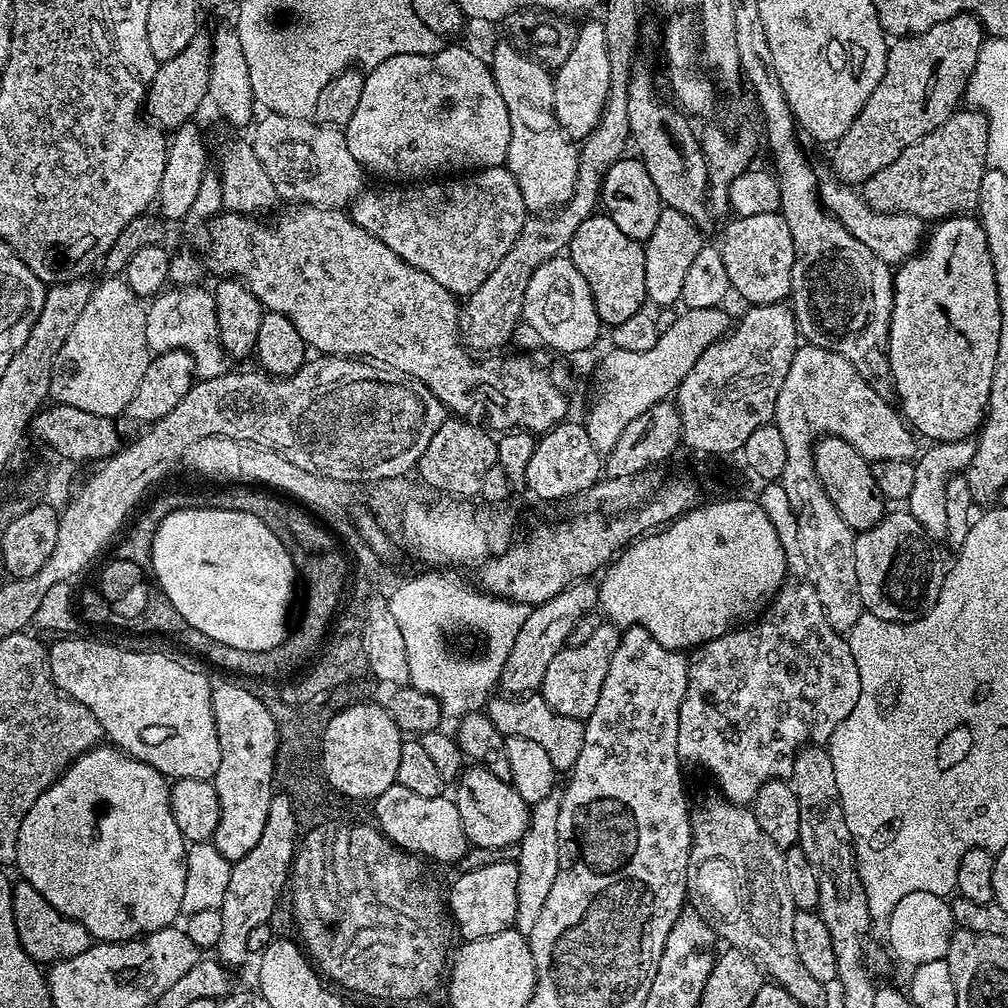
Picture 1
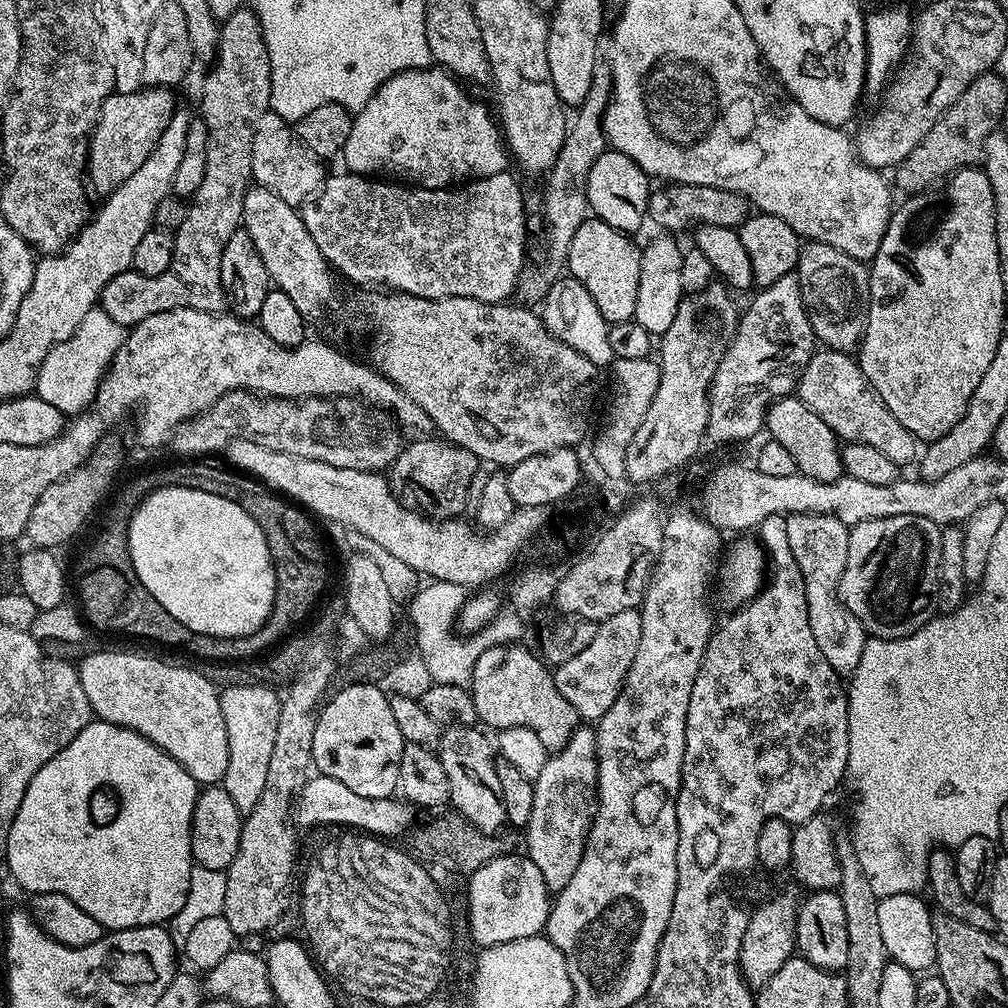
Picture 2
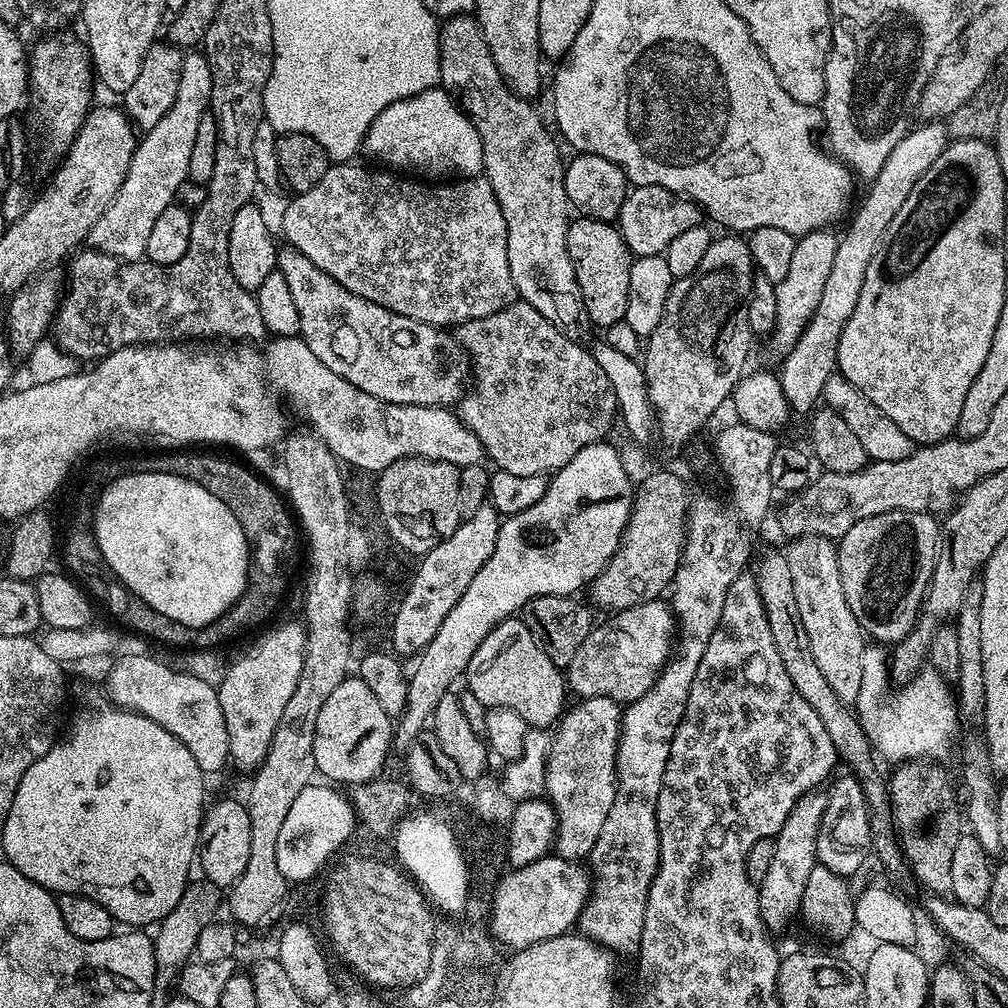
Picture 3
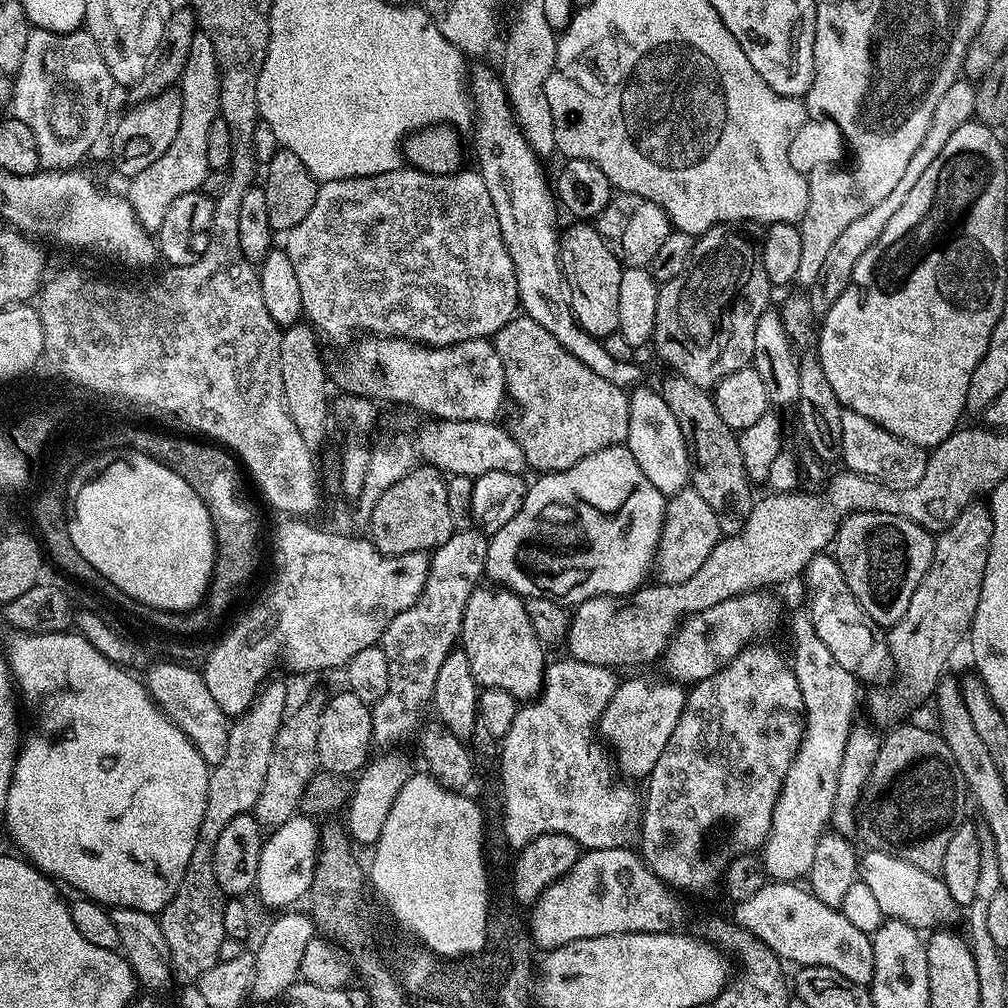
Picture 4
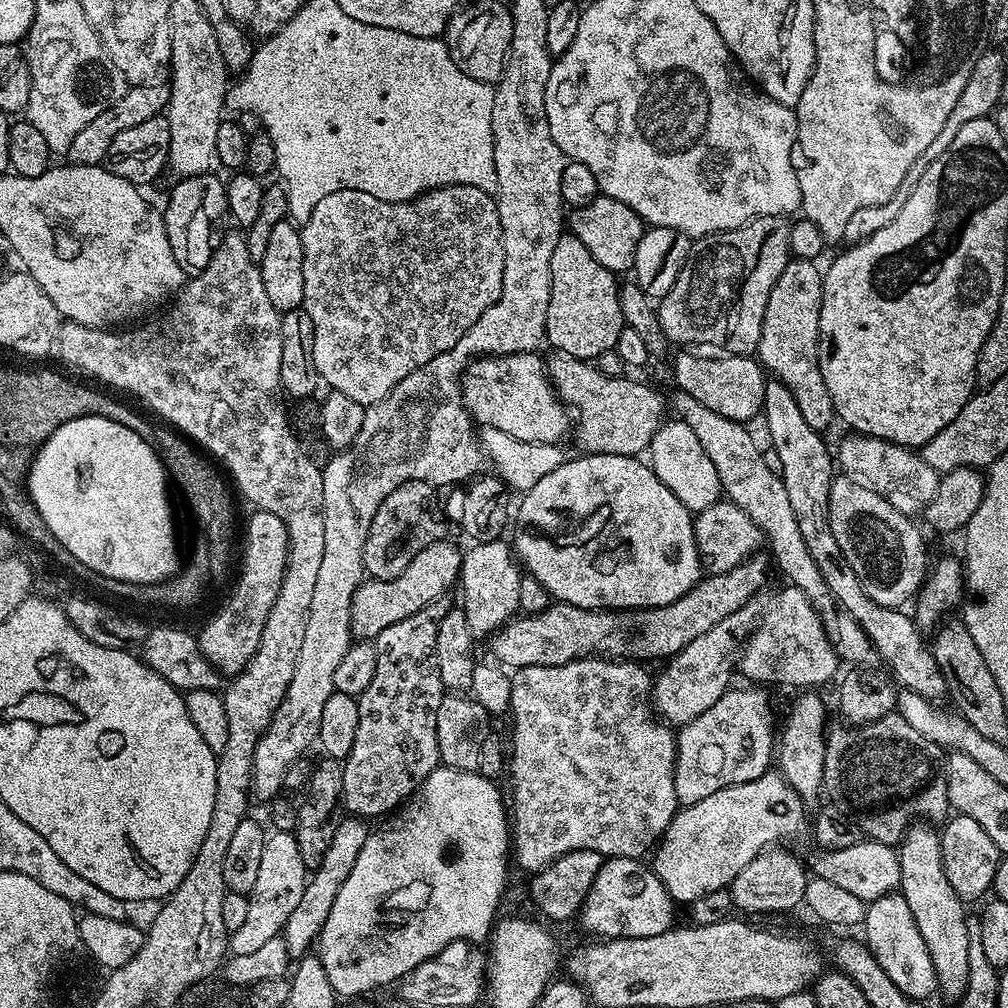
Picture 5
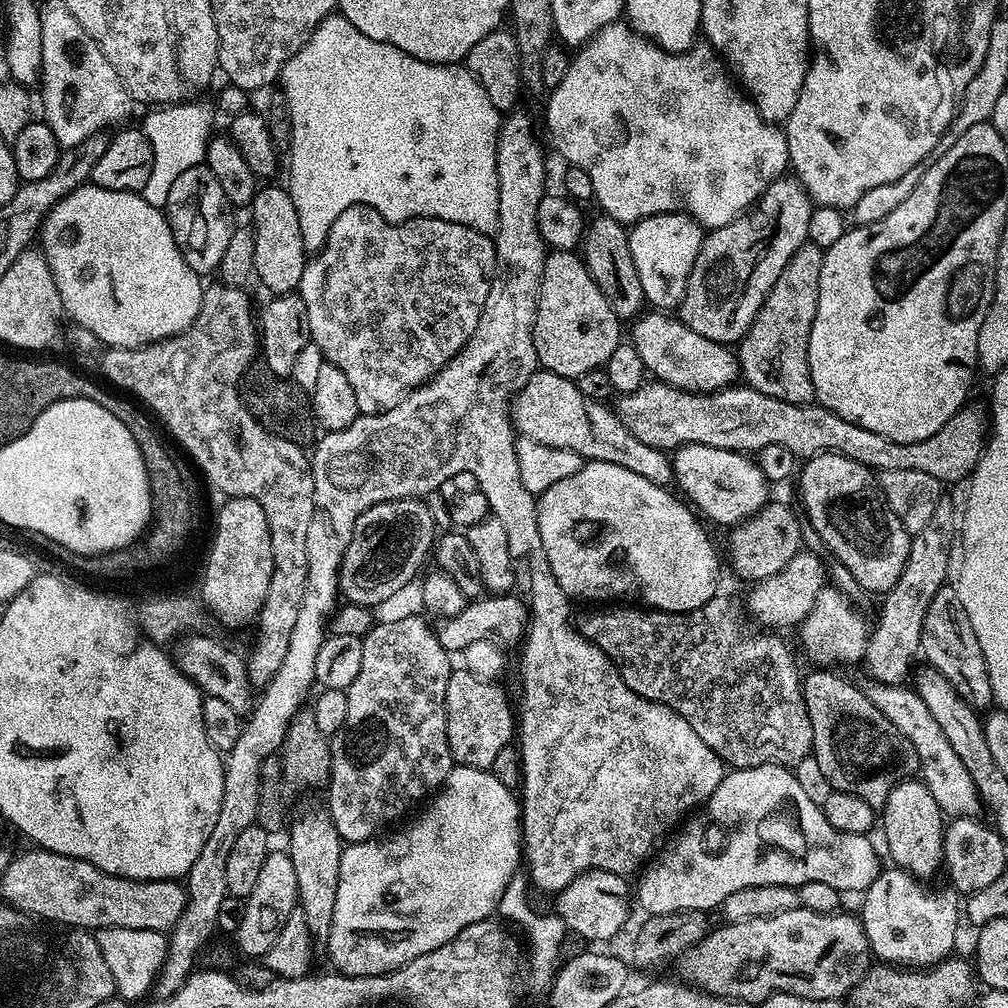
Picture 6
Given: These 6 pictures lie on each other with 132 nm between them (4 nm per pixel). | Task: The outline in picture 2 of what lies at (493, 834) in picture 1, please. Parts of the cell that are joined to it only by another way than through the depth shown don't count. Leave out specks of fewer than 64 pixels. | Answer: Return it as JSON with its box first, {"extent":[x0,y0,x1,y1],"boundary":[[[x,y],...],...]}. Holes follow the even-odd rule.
{"extent":[438,724,506,834],"boundary":[[[467,724],[445,727],[440,733],[438,755],[442,770],[446,770],[446,782],[450,782],[451,807],[480,832],[496,834],[506,824],[506,802],[502,802],[493,741],[489,737],[487,740],[479,730]]]}

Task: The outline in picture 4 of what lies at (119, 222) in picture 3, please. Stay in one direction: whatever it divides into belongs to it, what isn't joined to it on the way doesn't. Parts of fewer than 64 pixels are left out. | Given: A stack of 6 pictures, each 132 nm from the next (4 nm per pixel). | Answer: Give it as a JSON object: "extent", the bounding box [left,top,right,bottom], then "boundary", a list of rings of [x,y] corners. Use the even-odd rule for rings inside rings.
{"extent":[126,34,220,234],"boundary":[[[198,34],[190,42],[190,58],[186,58],[178,91],[182,98],[182,122],[178,122],[174,142],[170,142],[170,148],[158,158],[158,162],[150,162],[142,174],[127,181],[126,199],[136,211],[144,229],[153,234],[159,233],[166,219],[166,210],[170,210],[174,198],[187,192],[201,191],[210,170],[206,162],[206,141],[210,126],[220,114],[220,67],[214,46],[210,46],[210,38]]]}

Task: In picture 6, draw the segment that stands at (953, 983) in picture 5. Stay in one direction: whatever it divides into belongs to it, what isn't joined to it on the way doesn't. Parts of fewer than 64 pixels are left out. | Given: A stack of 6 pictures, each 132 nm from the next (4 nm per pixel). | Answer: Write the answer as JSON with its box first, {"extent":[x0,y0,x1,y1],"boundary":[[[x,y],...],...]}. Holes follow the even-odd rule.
{"extent":[882,779,946,878],"boundary":[[[923,779],[901,780],[890,790],[882,809],[884,844],[892,855],[891,863],[917,878],[929,878],[940,872],[944,862],[944,829],[946,817],[941,812],[934,794],[924,785]]]}

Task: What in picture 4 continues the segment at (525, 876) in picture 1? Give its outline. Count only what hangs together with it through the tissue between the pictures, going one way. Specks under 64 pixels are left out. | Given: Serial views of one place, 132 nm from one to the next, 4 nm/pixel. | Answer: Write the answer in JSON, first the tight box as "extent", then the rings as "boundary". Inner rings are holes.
{"extent":[599,678,686,778],"boundary":[[[668,678],[663,679],[617,683],[616,693],[610,698],[600,719],[599,735],[607,741],[611,751],[618,757],[619,771],[629,772],[624,773],[629,777],[644,778],[654,770],[654,762],[662,758],[662,750],[666,750],[666,742],[670,742],[670,734],[674,734],[674,726],[678,726],[678,718],[682,718],[686,699],[685,685]]]}

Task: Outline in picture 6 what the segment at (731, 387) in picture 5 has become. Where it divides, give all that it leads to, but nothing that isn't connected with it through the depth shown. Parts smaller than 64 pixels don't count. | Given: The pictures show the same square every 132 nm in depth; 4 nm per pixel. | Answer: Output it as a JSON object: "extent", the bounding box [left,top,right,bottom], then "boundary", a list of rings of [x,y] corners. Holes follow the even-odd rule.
{"extent":[630,310,741,392],"boundary":[[[648,310],[631,321],[630,343],[638,350],[645,373],[661,384],[673,384],[687,392],[720,392],[733,387],[741,375],[740,361],[731,347],[694,334],[675,315],[664,310]]]}

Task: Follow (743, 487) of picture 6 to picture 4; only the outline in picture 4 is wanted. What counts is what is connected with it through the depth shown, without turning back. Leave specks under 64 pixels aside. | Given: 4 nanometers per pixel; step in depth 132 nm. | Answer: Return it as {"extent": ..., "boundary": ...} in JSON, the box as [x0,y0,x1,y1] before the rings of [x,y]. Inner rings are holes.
{"extent":[626,386,690,498],"boundary":[[[637,386],[631,389],[628,397],[630,406],[630,430],[626,446],[630,454],[634,454],[634,462],[638,462],[642,474],[650,478],[653,486],[666,498],[678,494],[690,484],[690,445],[682,438],[682,430],[678,430],[678,418],[674,418],[670,406],[660,397],[655,387]]]}

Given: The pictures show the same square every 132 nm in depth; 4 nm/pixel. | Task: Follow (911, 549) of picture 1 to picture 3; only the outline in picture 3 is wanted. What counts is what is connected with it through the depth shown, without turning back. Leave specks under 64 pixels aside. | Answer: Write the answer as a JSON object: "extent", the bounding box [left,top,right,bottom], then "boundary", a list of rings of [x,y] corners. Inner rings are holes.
{"extent":[838,512,941,646],"boundary":[[[883,512],[877,516],[871,516],[865,520],[859,520],[850,530],[838,541],[838,551],[840,554],[840,573],[842,574],[842,594],[846,594],[846,602],[850,610],[854,610],[854,618],[858,618],[860,627],[864,629],[873,641],[879,642],[884,646],[895,646],[900,640],[906,638],[916,626],[916,620],[920,616],[920,608],[923,606],[924,596],[928,592],[928,584],[934,574],[936,551],[940,542],[941,525],[935,515],[926,512]]]}

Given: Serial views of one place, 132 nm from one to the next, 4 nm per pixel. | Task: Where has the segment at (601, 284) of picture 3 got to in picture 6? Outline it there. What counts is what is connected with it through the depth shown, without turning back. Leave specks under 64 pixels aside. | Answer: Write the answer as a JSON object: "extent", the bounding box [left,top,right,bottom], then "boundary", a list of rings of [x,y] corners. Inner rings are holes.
{"extent":[532,248,622,381],"boundary":[[[567,248],[549,251],[544,258],[538,310],[532,327],[539,367],[574,381],[586,374],[586,370],[603,368],[610,354],[622,343],[620,327],[620,317],[610,310],[606,294],[602,294],[598,282],[590,278],[583,259]]]}

